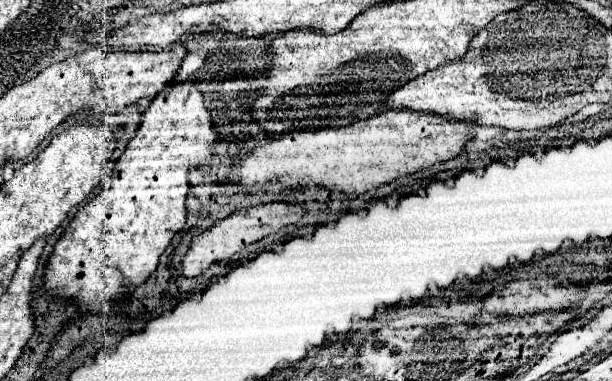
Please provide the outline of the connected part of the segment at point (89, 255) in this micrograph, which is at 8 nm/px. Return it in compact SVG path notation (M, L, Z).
M169 81L151 101L149 109L143 113L137 135L127 143L123 155L117 159L111 173L111 187L87 205L81 205L65 233L55 243L47 263L45 289L53 291L57 297L73 297L85 311L97 311L101 303L115 303L143 283L157 269L159 257L175 233L185 225L185 199L191 187L189 173L193 169L201 169L209 159L213 159L219 143L221 133L211 119L211 111L205 107L199 81Z

